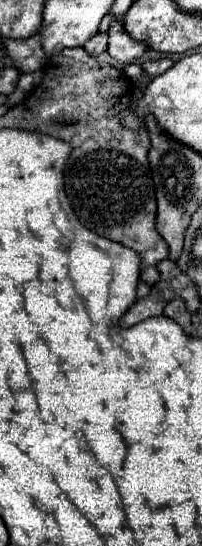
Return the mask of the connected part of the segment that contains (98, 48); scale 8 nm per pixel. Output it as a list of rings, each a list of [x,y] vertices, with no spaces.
[[[103,33],[103,35],[95,35],[95,37],[91,37],[85,45],[83,45],[83,49],[91,55],[91,57],[99,57],[103,51],[105,51],[105,45],[107,45],[107,33]]]

